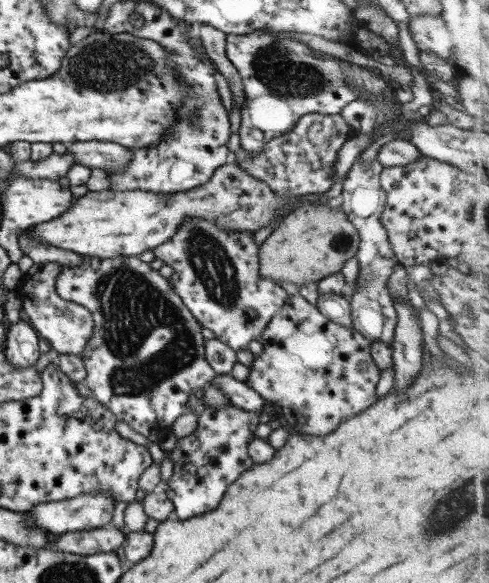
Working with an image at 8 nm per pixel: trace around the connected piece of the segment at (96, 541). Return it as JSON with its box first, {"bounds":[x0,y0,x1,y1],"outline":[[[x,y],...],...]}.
{"bounds":[48,524,126,555],"outline":[[[109,524],[102,528],[56,535],[48,541],[48,549],[92,555],[115,552],[124,542],[126,534],[123,528]]]}

